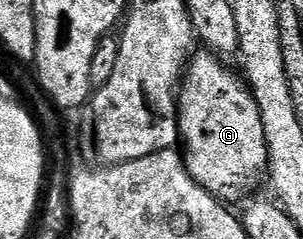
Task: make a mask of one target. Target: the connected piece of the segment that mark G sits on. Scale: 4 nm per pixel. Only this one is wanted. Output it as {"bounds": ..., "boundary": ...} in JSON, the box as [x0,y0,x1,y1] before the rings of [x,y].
{"bounds":[179,52,269,200],"boundary":[[[212,52],[194,53],[183,75],[179,91],[179,138],[185,142],[183,161],[185,171],[207,193],[221,200],[237,198],[245,194],[266,173],[269,165],[269,153],[263,132],[263,120],[253,95],[249,93],[246,83],[237,78],[224,66],[222,59]]]}

